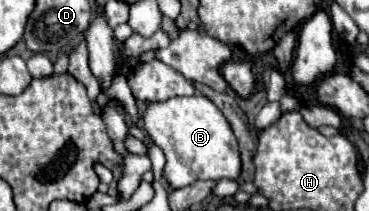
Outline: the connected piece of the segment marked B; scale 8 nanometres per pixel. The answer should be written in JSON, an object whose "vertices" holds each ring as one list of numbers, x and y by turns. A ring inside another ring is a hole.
{"vertices":[[202,94,174,98,150,104,142,116,144,128,154,144,164,152,164,178,172,188,184,188,196,180,238,180,242,172,238,140,218,110,218,106]]}

